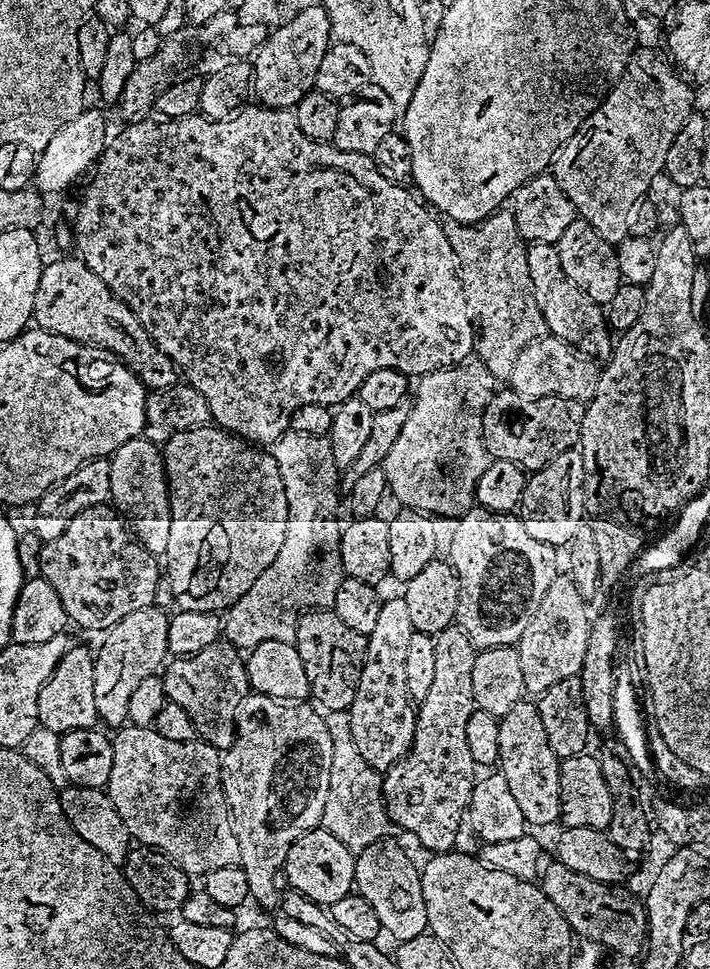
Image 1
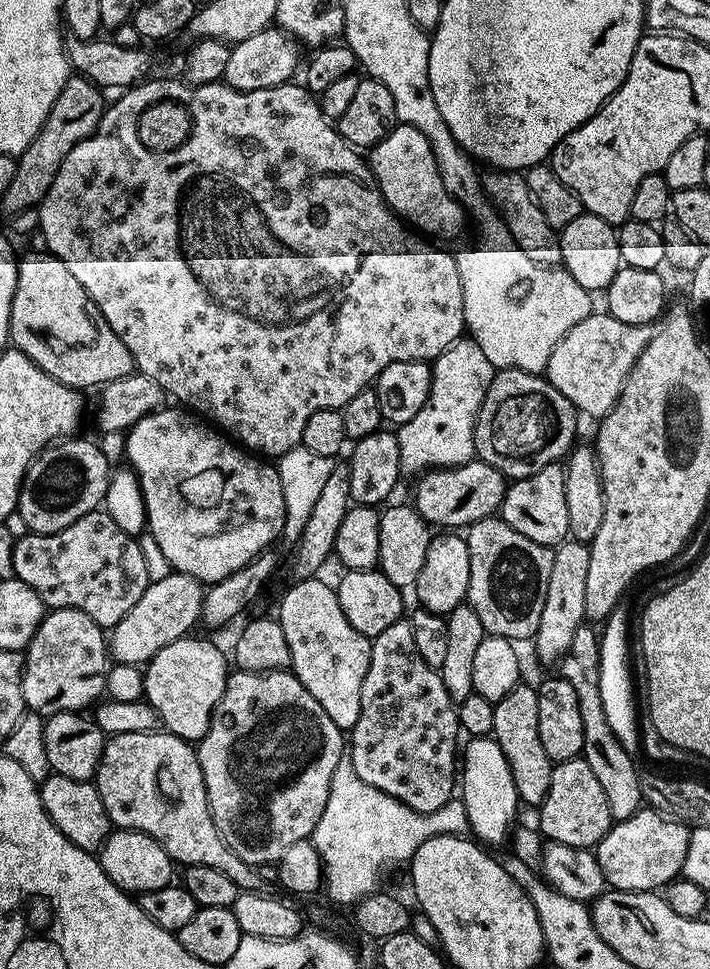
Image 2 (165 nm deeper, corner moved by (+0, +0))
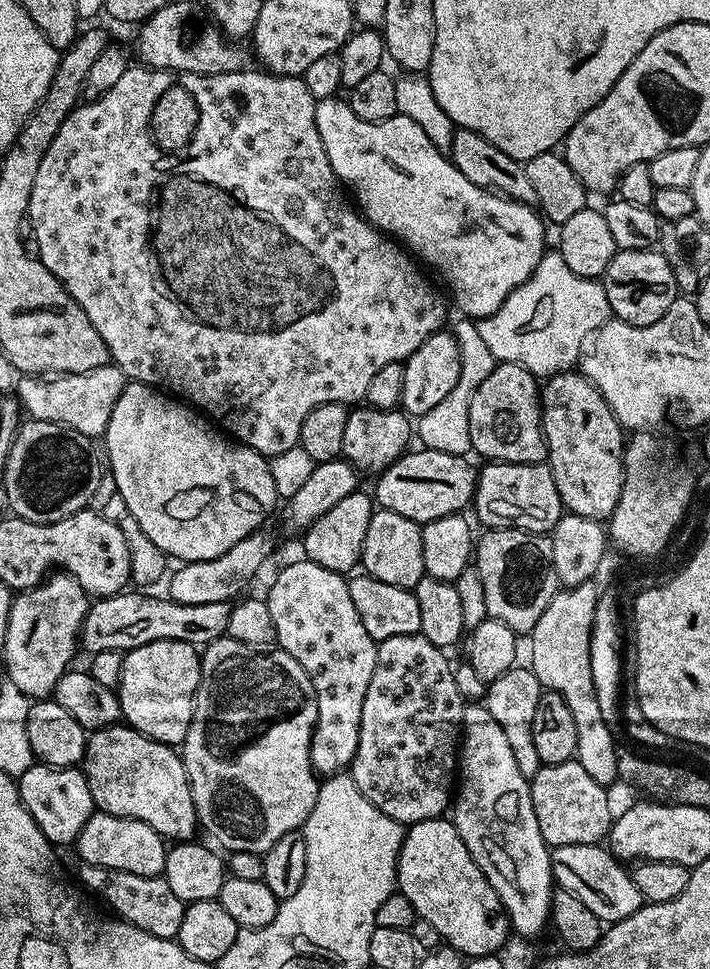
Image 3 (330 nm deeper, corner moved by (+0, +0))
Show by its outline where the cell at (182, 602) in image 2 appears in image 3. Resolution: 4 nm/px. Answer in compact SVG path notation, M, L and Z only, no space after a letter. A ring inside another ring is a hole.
M264 530L252 532L218 558L181 563L180 569L171 573L172 581L171 576L167 581L167 595L176 603L186 604L235 601L243 593L240 591L259 574L260 567L267 562L271 552L272 540Z

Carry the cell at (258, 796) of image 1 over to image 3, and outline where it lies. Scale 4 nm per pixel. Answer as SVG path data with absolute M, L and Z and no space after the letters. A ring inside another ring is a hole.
M227 634L200 652L200 685L190 730L182 745L182 759L199 827L203 831L205 828L221 844L221 849L228 848L229 853L250 850L263 854L270 851L278 838L303 829L321 786L310 758L317 722L314 686L306 670L290 654L254 648Z

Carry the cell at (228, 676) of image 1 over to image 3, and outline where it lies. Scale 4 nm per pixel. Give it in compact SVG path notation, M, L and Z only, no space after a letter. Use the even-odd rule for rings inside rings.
M156 641L123 653L123 658L118 685L123 723L163 744L183 745L200 685L198 648L182 641Z

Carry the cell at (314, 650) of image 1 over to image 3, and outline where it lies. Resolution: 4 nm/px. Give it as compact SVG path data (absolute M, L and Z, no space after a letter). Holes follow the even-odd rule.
M307 558L299 559L286 565L277 574L272 589L266 593L266 599L270 606L270 618L274 622L279 651L290 654L290 658L294 658L294 662L298 662L298 666L306 670L314 686L318 702L318 722L310 746L310 758L314 771L327 778L343 773L351 765L358 750L362 702L366 702L366 686L370 686L370 678L374 678L378 642L370 638L370 634L366 634L366 626L362 626L362 618L358 618L358 610L354 610L348 580L341 573L326 570L326 566L318 566L318 562Z

